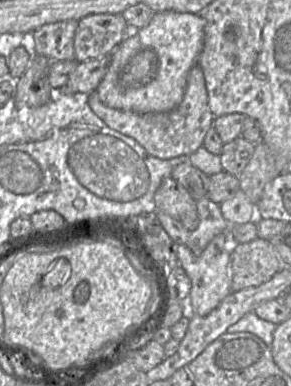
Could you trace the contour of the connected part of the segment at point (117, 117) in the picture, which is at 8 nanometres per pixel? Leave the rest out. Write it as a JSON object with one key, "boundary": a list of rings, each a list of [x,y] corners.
{"boundary":[[[195,64],[188,73],[187,86],[181,103],[171,111],[135,113],[110,108],[100,101],[95,91],[88,94],[88,104],[111,129],[135,139],[150,155],[160,159],[194,153],[203,145],[204,137],[213,126],[215,118],[208,105],[205,78],[198,64]]]}

